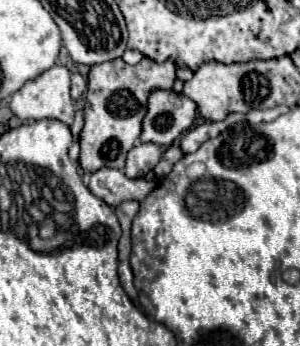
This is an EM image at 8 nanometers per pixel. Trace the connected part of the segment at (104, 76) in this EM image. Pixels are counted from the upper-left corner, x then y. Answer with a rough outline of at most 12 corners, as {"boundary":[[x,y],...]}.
{"boundary":[[175,60],[89,70],[79,164],[125,168]]}

